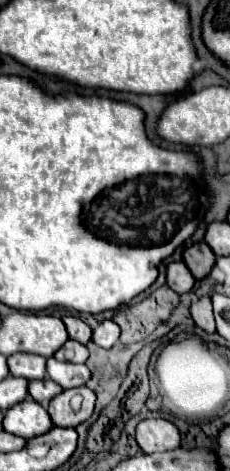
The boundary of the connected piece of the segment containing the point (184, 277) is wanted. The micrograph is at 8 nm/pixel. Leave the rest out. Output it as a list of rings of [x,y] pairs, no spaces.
[[[171,262],[167,264],[167,284],[177,294],[185,294],[195,286],[195,278],[183,262]]]

